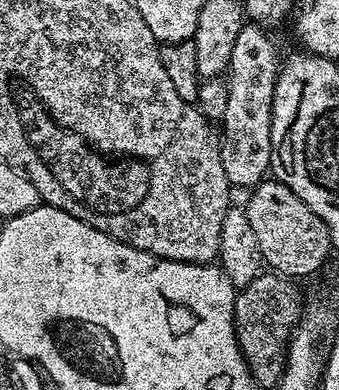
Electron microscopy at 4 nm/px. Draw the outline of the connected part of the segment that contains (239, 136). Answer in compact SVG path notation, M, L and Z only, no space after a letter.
M244 24L237 43L233 43L233 55L225 74L228 103L221 122L221 159L225 163L225 175L235 187L258 185L271 168L271 104L281 56L259 29L262 28L258 24Z

